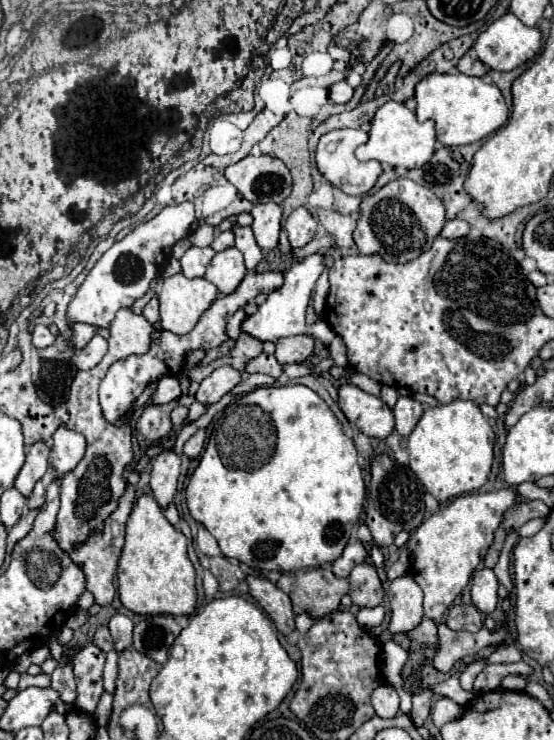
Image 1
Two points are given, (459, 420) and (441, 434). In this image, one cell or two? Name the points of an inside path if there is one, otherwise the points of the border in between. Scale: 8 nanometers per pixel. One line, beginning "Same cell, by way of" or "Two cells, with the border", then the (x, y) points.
Same cell, by way of (452, 431)

